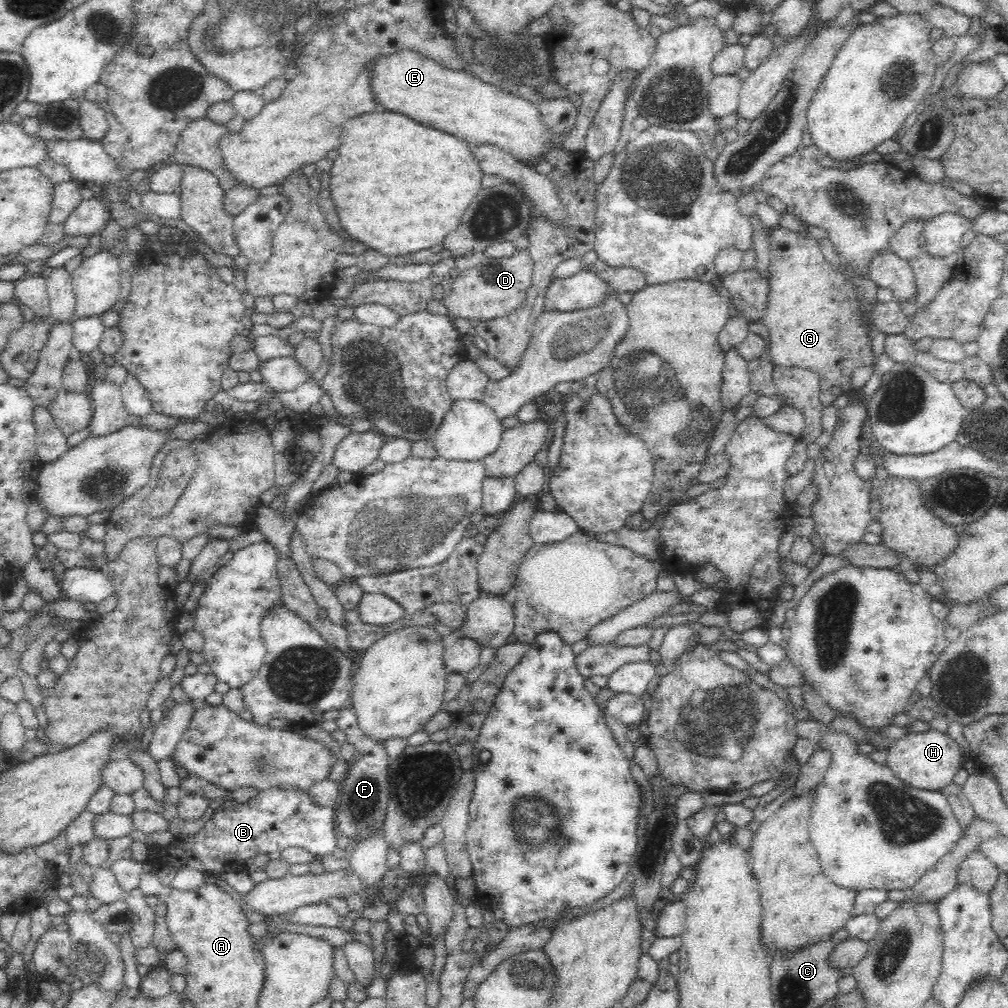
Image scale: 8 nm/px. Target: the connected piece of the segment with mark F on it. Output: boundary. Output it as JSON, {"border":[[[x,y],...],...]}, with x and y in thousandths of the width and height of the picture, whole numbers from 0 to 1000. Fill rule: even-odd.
{"border":[[[347,699],[336,704],[333,716],[334,722],[343,728],[344,736],[351,742],[352,751],[346,756],[342,773],[337,777],[332,819],[347,837],[351,833],[357,837],[363,830],[380,821],[386,793],[385,751],[380,737],[371,735],[359,725],[355,711]]]}

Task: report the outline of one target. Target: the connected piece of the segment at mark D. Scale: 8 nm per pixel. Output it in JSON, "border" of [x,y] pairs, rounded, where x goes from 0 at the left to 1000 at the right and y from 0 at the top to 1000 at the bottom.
{"border":[[[513,247],[505,255],[481,255],[474,264],[456,271],[452,277],[442,281],[439,301],[448,317],[450,315],[473,315],[484,318],[504,313],[522,296],[530,270],[530,259],[523,247]]]}

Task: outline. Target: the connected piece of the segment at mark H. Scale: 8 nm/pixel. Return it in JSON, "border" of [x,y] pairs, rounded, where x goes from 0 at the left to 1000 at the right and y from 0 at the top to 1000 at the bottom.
{"border":[[[924,722],[912,727],[904,725],[897,731],[887,734],[886,738],[880,742],[878,758],[895,776],[907,782],[933,785],[940,778],[944,778],[944,772],[955,760],[952,743],[950,737],[940,727]]]}

